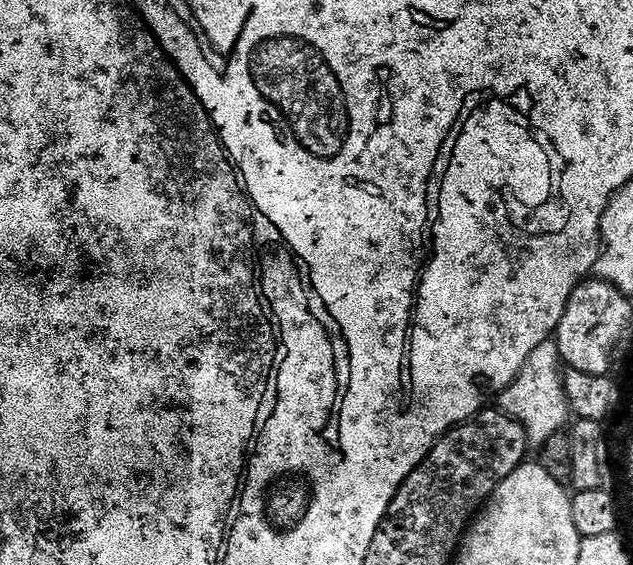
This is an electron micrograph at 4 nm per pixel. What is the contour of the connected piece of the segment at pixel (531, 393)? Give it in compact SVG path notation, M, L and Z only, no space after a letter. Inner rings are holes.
M551 340L540 344L532 356L524 364L524 368L516 376L516 380L507 390L497 395L496 406L509 418L514 418L526 430L529 445L540 448L552 436L563 433L566 417L571 417L572 411L564 384L562 383L563 371L560 367L557 341Z

